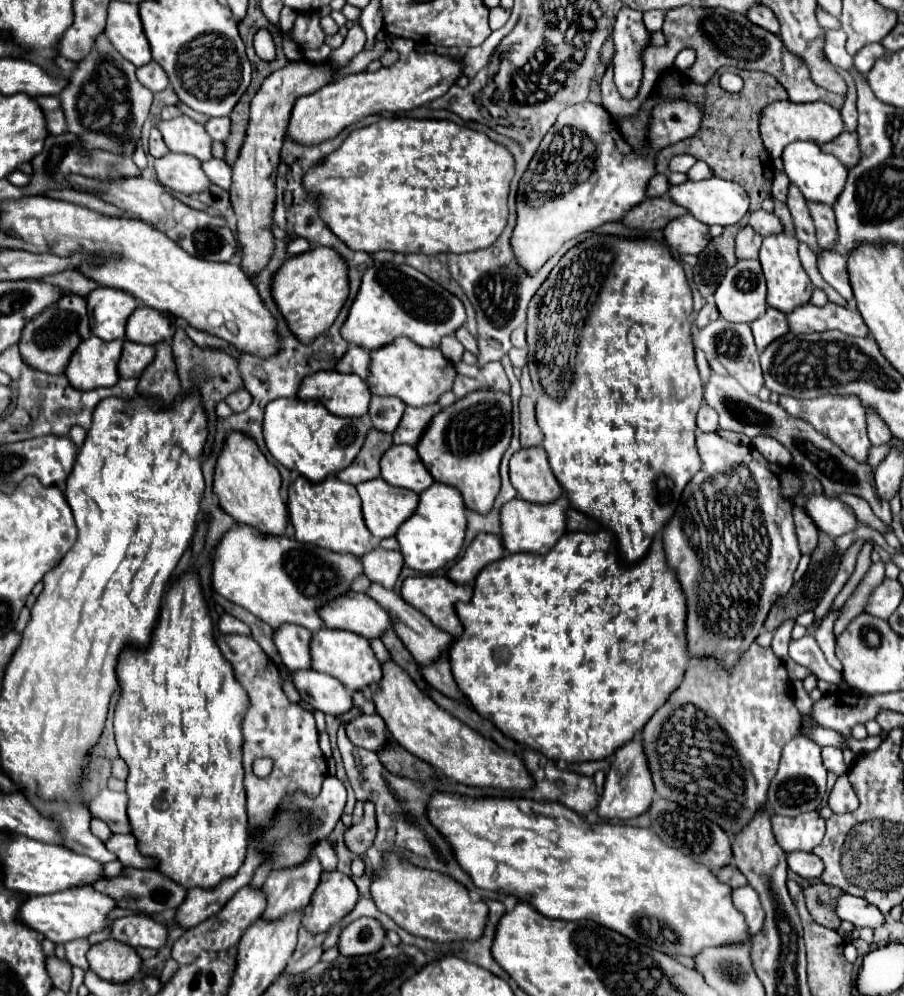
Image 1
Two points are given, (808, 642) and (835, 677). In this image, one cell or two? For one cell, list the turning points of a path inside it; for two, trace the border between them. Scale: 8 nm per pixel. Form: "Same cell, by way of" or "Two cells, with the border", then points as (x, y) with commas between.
Same cell, by way of (820, 660)

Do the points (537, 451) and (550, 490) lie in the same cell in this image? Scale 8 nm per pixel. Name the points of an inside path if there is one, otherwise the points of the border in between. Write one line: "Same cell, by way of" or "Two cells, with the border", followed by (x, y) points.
Same cell, by way of (550, 489)

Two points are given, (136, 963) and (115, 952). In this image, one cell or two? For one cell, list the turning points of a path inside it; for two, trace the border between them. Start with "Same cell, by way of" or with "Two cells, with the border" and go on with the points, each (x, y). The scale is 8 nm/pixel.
Same cell, by way of (129, 964)

